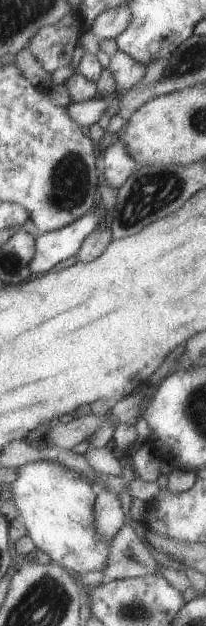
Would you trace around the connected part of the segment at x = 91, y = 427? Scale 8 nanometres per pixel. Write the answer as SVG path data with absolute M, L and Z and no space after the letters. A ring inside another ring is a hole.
M88 413L83 417L74 417L66 424L52 423L42 438L57 447L71 449L79 443L86 442L102 421L101 415Z

